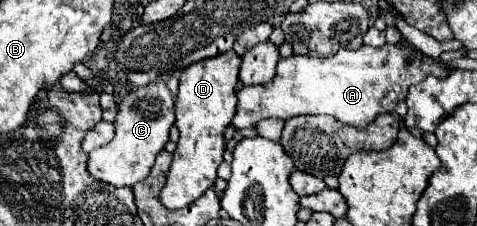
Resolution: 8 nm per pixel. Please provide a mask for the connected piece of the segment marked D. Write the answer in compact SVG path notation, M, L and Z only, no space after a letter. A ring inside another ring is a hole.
M234 50L190 64L180 74L180 90L176 96L176 126L180 130L178 148L172 154L172 166L160 200L166 208L178 210L198 200L206 188L214 186L216 170L222 164L224 130L236 114L236 82L242 56Z

